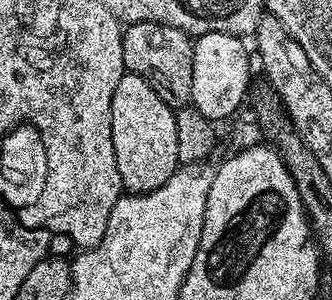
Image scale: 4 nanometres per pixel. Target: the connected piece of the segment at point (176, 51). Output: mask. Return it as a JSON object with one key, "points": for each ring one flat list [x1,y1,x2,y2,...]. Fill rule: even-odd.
{"points":[[136,21,125,26,122,46,126,72,143,77,148,87,152,87,152,91,156,91,170,109,177,111,191,104,194,41,189,33,164,23]]}

